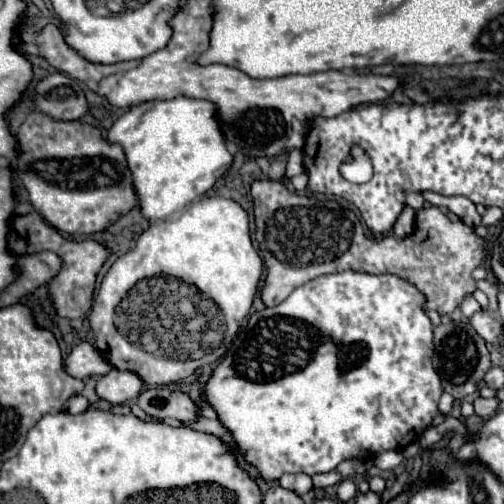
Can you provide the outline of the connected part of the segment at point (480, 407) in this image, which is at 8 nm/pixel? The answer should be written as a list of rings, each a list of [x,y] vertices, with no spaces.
[[[478,397],[478,399],[474,399],[474,411],[476,411],[476,415],[478,417],[482,417],[482,419],[488,419],[488,417],[492,417],[494,413],[496,413],[496,407],[498,407],[498,399],[496,397],[492,397],[492,399],[484,399],[484,397]]]

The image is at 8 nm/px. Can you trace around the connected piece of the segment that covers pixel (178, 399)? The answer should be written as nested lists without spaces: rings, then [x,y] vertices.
[[[166,385],[142,391],[136,403],[140,403],[140,409],[146,415],[156,419],[174,417],[180,421],[190,421],[198,417],[198,407],[190,401],[190,397],[178,389],[170,391]]]

